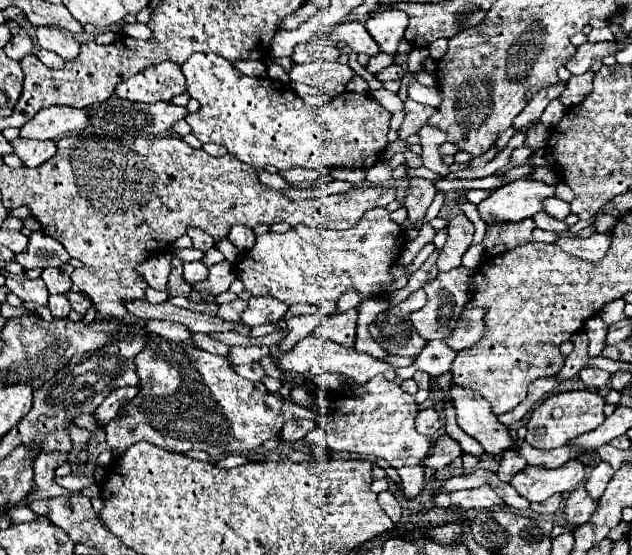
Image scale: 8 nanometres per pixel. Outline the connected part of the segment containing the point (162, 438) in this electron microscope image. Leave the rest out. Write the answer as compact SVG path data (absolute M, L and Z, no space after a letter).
M149 336L145 348L135 358L135 366L141 390L133 400L121 406L117 416L105 426L109 450L125 452L135 442L145 440L169 452L205 450L207 454L211 454L211 458L219 458L237 452L245 454L249 450L259 448L265 440L281 438L283 422L297 418L309 418L313 422L319 422L319 414L307 408L301 406L285 408L283 398L261 394L249 380L241 378L235 372L233 364L225 356L211 356L209 352L195 348L191 342L173 342L157 336L157 346L155 346L155 336Z

